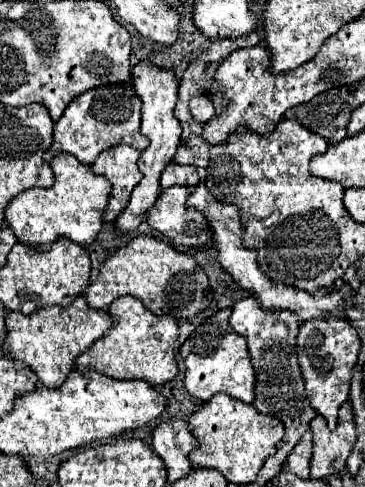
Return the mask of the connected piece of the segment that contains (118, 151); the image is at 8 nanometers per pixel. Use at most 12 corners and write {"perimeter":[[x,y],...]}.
{"perimeter":[[128,145],[100,153],[92,171],[112,183],[104,219],[114,223],[130,201],[140,153]]}

